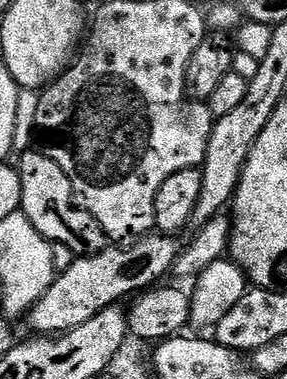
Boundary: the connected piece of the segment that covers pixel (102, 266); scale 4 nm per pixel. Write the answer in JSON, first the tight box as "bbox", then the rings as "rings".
{"bbox":[30,233,180,337],"rings":[[[151,233],[129,245],[107,245],[95,255],[84,255],[75,258],[74,264],[55,278],[38,304],[30,308],[31,332],[42,337],[57,337],[67,331],[84,325],[96,317],[105,307],[121,304],[125,295],[137,296],[153,288],[167,274],[171,274],[173,265],[180,254],[180,243],[177,238],[161,233]]]}

